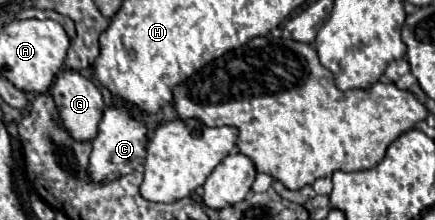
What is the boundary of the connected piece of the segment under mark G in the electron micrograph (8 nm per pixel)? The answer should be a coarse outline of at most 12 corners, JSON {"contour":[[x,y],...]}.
{"contour":[[63,68],[51,88],[63,128],[93,140],[105,102],[77,70]]}

